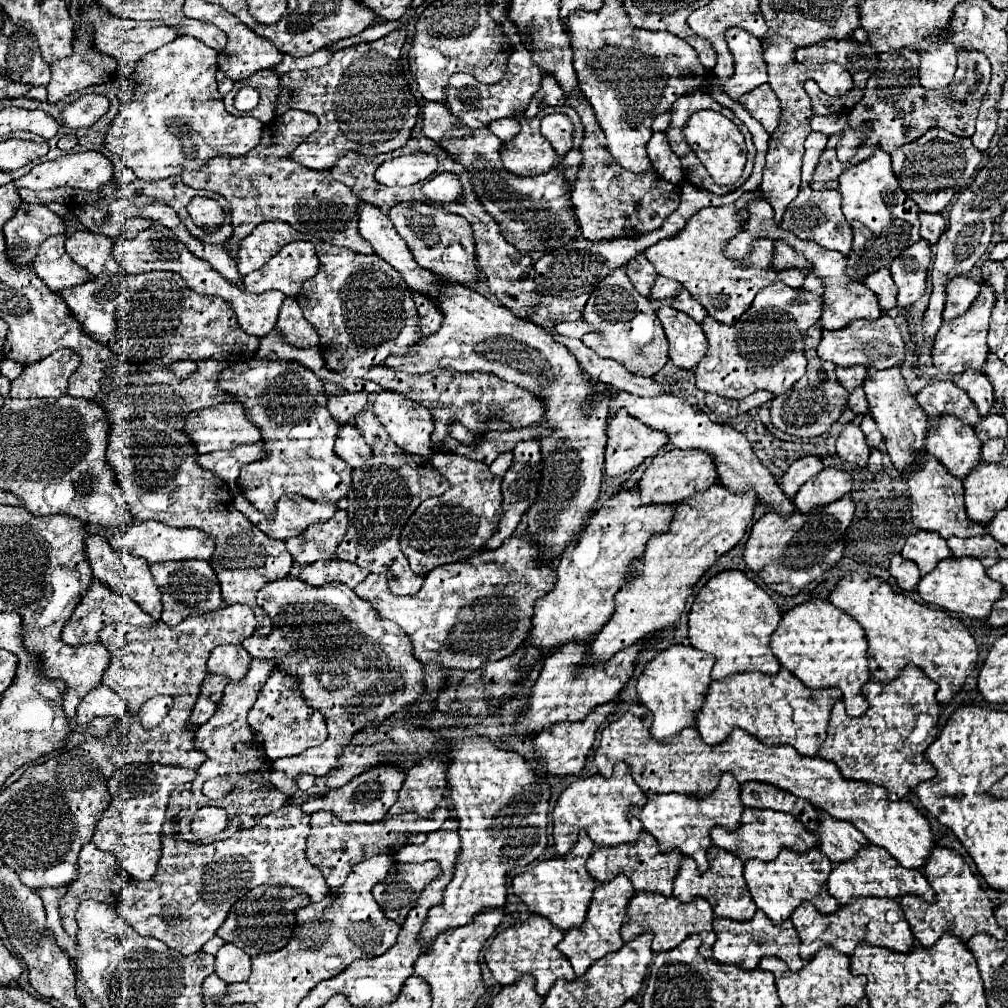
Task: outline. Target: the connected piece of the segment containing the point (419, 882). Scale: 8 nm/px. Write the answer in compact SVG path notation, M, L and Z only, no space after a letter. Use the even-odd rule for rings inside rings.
M395 862L387 878L373 888L373 896L389 920L403 924L405 916L419 900L423 888L437 876L439 876L437 862L423 864Z

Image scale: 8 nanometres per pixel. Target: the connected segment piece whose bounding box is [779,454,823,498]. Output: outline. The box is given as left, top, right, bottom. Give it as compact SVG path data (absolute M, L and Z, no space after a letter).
M803 456L799 460L795 460L789 470L783 474L781 478L781 488L785 494L789 494L789 498L793 498L797 494L797 490L815 474L819 474L823 470L823 460L819 456Z

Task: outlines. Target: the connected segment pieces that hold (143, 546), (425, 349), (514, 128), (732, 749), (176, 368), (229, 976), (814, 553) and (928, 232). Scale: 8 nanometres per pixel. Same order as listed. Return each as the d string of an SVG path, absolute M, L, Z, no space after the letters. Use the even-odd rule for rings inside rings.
M145 520L135 522L129 530L117 531L110 539L109 544L117 552L133 554L145 558L149 564L167 562L167 560L209 560L215 550L215 540L207 538L203 530L197 528L171 528L165 524L159 524L157 520Z
M359 200L357 214L359 232L373 246L375 254L389 262L403 276L409 288L437 298L439 308L443 308L445 314L439 332L423 338L407 358L387 358L385 366L411 374L431 372L439 366L459 372L491 372L531 394L537 394L543 402L545 412L541 426L551 428L553 434L539 438L541 482L537 498L525 514L525 522L527 534L539 550L539 566L549 566L549 562L557 560L569 544L579 540L601 494L603 452L607 442L605 430L613 392L607 390L603 382L585 374L573 352L555 342L545 328L517 318L505 306L493 304L465 286L443 286L435 274L427 274L427 270L419 268L413 254L407 250L407 244L395 232L393 222L377 206Z
M501 118L501 120L491 122L489 130L491 130L497 138L501 138L503 142L507 142L507 140L515 138L515 134L519 134L521 124L519 124L519 120L515 120L515 118Z
M629 704L629 710L621 718L609 722L601 732L601 742L593 756L599 774L609 778L613 764L623 760L633 770L635 782L641 790L651 796L667 792L707 794L707 790L715 790L715 786L719 786L719 774L731 772L737 782L757 780L773 784L809 800L813 806L837 820L851 822L869 838L871 844L889 850L905 868L921 868L927 854L931 854L933 834L929 822L917 812L917 808L913 808L907 800L887 800L881 786L843 778L837 766L829 760L819 756L801 756L787 744L767 746L739 728L733 728L723 742L711 746L703 742L695 728L685 728L681 736L657 742L651 736L649 726L651 712L643 704Z
M177 360L177 362L169 364L169 370L171 370L173 376L185 378L185 376L197 372L197 362L195 360Z
M225 944L215 956L215 974L227 984L245 982L251 974L251 958L237 946Z
M845 494L837 502L817 506L809 514L793 512L783 516L771 510L753 524L751 536L745 544L743 560L747 562L747 568L757 572L771 590L783 596L799 594L805 584L821 578L825 570L843 558L845 530L851 526L853 512L855 502L851 494Z
M919 212L921 220L921 238L927 240L929 244L935 244L939 236L945 232L945 220L941 214L929 214L929 212Z

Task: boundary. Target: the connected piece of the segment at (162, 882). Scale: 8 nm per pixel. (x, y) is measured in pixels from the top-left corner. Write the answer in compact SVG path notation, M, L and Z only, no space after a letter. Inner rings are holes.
M287 802L261 818L253 828L240 830L227 840L193 844L163 838L157 874L149 882L131 882L123 890L123 900L117 906L119 914L141 936L157 938L183 956L189 956L199 952L215 936L229 908L255 886L291 886L305 892L311 902L319 902L329 892L329 886L325 884L323 872L307 860L307 834L309 814L297 804Z

